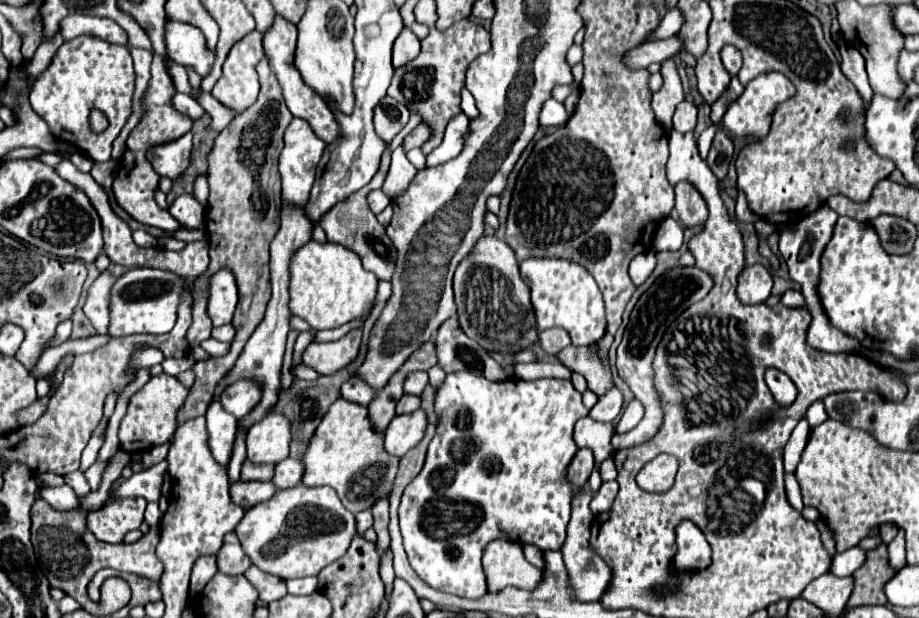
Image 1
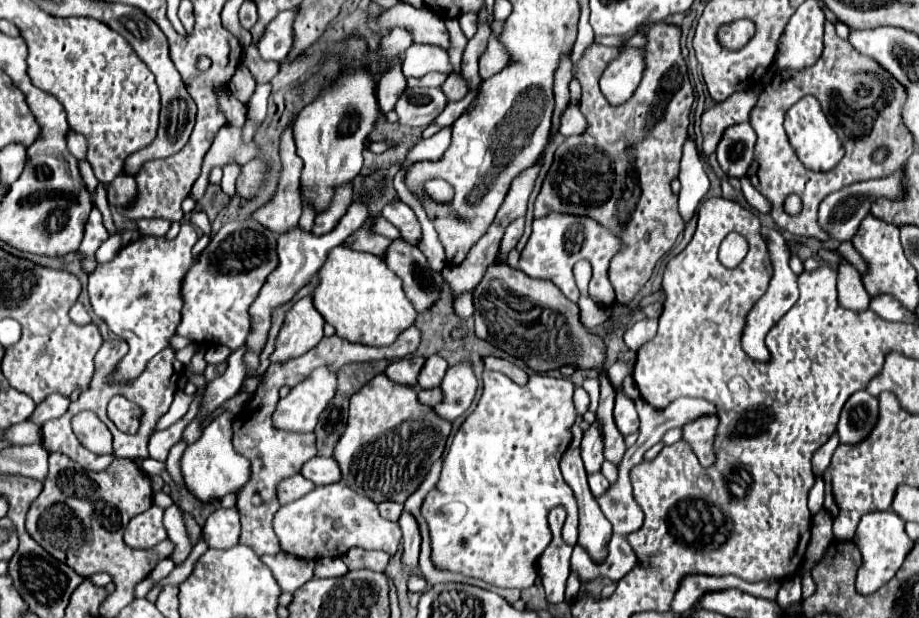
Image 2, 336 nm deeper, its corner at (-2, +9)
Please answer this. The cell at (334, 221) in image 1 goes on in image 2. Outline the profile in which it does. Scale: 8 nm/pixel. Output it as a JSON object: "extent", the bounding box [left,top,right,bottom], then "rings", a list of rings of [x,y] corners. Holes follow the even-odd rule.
{"extent":[385,239,445,313],"rings":[[[395,239],[393,245],[387,249],[385,263],[395,275],[403,279],[405,295],[419,313],[429,311],[441,297],[441,289],[445,285],[443,275],[441,271],[437,271],[433,279],[427,257],[419,249],[411,249],[411,245],[403,245],[403,241]]]}

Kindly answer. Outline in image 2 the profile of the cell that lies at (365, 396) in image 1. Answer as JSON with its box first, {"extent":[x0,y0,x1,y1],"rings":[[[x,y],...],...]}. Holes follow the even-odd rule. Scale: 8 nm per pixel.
{"extent":[385,357,425,389],"rings":[[[405,357],[405,359],[397,359],[393,361],[385,373],[393,379],[393,381],[399,381],[403,385],[411,385],[415,389],[417,387],[417,377],[419,377],[419,371],[425,363],[425,357]]]}

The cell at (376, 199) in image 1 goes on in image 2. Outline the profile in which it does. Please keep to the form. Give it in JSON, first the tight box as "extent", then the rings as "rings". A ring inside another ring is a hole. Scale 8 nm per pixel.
{"extent":[381,199,423,245],"rings":[[[393,199],[389,205],[383,207],[381,215],[399,229],[399,239],[403,239],[409,245],[421,243],[421,239],[423,239],[421,225],[419,225],[415,213],[405,203],[401,203],[399,199]]]}

